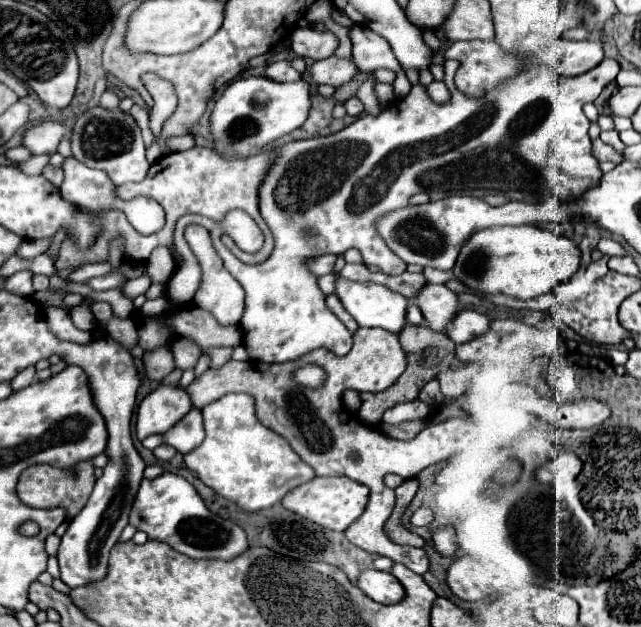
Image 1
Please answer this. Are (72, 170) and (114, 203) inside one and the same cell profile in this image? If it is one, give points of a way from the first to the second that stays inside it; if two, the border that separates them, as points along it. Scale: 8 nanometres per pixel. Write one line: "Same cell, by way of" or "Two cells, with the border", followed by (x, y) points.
Same cell, by way of (81, 177)

